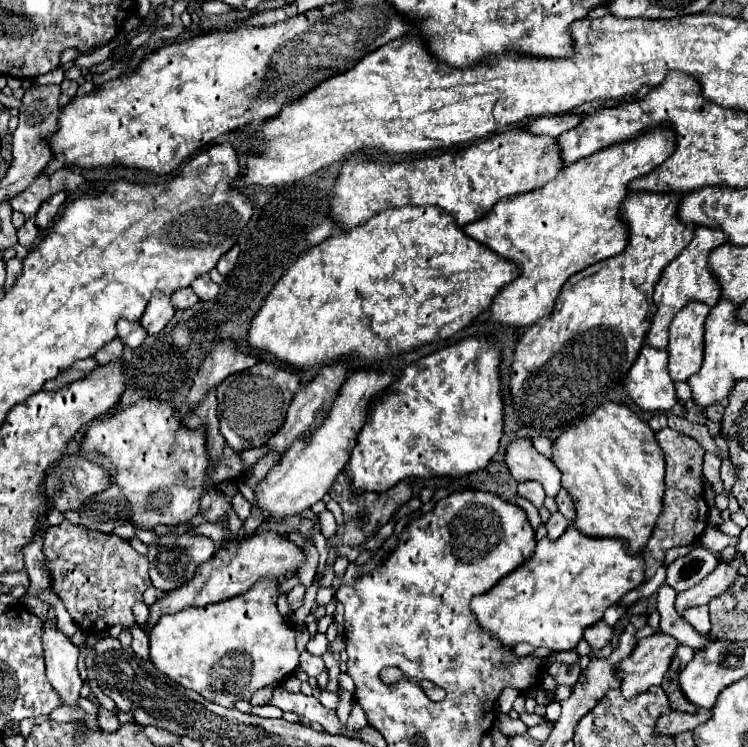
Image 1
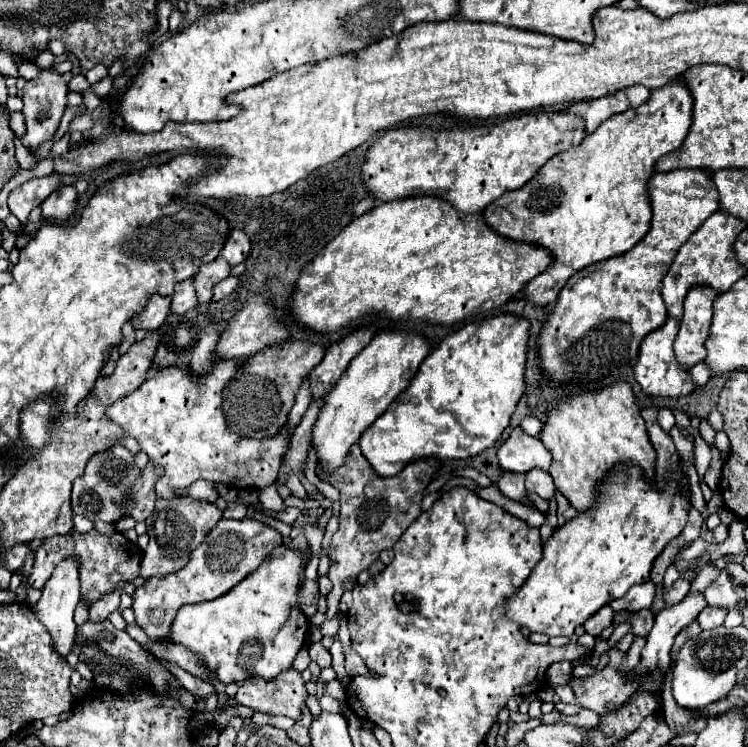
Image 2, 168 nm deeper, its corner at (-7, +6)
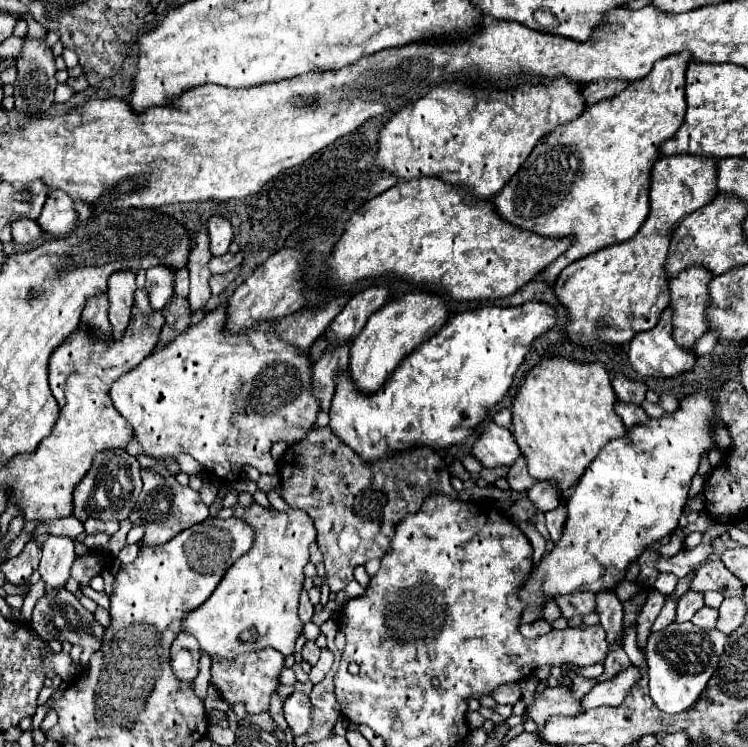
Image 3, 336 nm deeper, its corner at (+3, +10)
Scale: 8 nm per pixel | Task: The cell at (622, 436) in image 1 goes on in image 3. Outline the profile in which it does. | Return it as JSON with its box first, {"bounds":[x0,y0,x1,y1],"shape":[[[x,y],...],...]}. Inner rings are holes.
{"bounds":[511,358,627,492],"shape":[[[543,358],[525,376],[525,382],[519,388],[517,398],[511,406],[513,434],[527,460],[529,474],[539,482],[553,480],[561,492],[571,488],[609,440],[623,438],[627,434],[627,426],[617,416],[615,404],[617,394],[613,390],[611,376],[603,364],[577,364],[567,358]]]}

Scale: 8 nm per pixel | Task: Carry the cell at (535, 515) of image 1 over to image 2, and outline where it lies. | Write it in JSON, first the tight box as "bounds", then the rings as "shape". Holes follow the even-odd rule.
{"bounds":[495,472,525,500],"shape":[[[503,472],[495,486],[511,500],[523,500],[525,498],[525,484],[523,484],[523,474],[511,474],[511,472]]]}

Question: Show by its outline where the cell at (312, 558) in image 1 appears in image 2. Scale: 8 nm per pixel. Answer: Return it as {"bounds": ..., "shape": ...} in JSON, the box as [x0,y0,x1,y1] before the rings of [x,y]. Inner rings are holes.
{"bounds":[259,484,285,512],"shape":[[[273,484],[259,490],[259,502],[263,504],[263,508],[267,508],[267,510],[271,510],[271,512],[285,510],[285,506],[283,506],[283,502],[281,502],[281,496],[277,494],[277,488],[273,488]]]}

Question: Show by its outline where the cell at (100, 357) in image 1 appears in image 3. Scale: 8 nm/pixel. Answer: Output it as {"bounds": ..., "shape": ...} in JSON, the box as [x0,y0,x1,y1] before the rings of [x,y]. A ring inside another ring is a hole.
{"bounds":[109,270,135,338],"shape":[[[121,270],[109,278],[109,322],[113,328],[113,338],[121,338],[129,326],[133,296],[135,296],[135,274],[131,270]]]}

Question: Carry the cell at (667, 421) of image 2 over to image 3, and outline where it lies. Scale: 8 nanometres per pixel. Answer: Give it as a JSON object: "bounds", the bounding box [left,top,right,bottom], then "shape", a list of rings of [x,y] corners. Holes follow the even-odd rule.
{"bounds":[617,402,649,428],"shape":[[[617,402],[617,412],[619,412],[621,420],[627,424],[627,428],[649,422],[649,416],[641,406],[637,408],[637,406],[631,406],[631,404],[625,404],[625,402]]]}

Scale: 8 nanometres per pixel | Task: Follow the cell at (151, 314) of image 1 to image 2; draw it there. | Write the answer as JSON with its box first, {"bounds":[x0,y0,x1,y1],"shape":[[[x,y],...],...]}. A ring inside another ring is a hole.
{"bounds":[171,278,197,314],"shape":[[[189,278],[187,282],[181,282],[175,286],[173,292],[173,300],[171,300],[171,310],[175,314],[185,314],[187,310],[195,308],[197,302],[197,294],[195,294],[195,286],[193,286],[193,278]]]}

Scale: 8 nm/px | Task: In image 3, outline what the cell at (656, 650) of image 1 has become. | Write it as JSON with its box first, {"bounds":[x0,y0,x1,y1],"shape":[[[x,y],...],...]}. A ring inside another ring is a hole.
{"bounds":[527,684,585,730],"shape":[[[559,684],[557,688],[545,688],[541,694],[535,694],[533,706],[527,708],[527,714],[531,720],[537,722],[539,730],[545,724],[545,718],[551,716],[577,716],[585,708],[581,700],[573,698],[573,686],[571,684]]]}

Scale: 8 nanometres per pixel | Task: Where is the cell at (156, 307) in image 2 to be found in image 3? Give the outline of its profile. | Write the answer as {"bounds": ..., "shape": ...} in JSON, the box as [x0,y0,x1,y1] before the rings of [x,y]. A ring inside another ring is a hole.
{"bounds":[145,268,173,310],"shape":[[[165,268],[147,270],[145,290],[147,290],[147,296],[149,296],[153,310],[163,310],[169,304],[169,298],[173,296],[173,274],[171,274],[171,270],[165,270]]]}

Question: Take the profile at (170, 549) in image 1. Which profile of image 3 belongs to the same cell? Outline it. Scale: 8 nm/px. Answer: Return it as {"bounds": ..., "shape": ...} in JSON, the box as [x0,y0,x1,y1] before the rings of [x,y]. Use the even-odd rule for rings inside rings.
{"bounds":[129,470,209,546],"shape":[[[143,470],[143,492],[137,500],[133,512],[129,514],[131,524],[141,524],[145,528],[145,536],[141,546],[161,546],[175,538],[179,532],[203,522],[209,516],[209,508],[201,502],[199,492],[191,490],[189,486],[181,486],[175,476],[159,478],[153,470]]]}

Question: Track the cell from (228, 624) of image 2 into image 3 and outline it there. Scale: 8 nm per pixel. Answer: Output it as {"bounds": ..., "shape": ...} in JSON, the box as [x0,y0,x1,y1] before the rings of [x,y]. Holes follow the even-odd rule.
{"bounds":[181,504,315,658],"shape":[[[259,504],[247,508],[245,522],[257,530],[253,550],[241,556],[233,570],[225,572],[221,586],[197,610],[185,614],[181,630],[199,640],[201,650],[211,658],[237,658],[245,652],[275,648],[283,656],[293,654],[293,648],[303,622],[297,616],[299,592],[303,588],[303,568],[309,562],[309,544],[315,542],[315,526],[303,510],[267,510]]]}

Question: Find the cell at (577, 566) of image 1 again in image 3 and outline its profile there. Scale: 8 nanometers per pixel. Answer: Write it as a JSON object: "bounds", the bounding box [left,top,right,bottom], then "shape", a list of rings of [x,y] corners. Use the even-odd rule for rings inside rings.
{"bounds":[519,394,715,610],"shape":[[[693,394],[681,400],[675,414],[667,414],[659,420],[649,420],[627,430],[627,438],[609,440],[597,458],[587,466],[585,474],[577,482],[573,496],[567,500],[567,520],[561,540],[555,542],[553,550],[543,554],[541,562],[533,566],[531,574],[523,582],[519,600],[525,602],[527,610],[545,610],[547,600],[559,594],[573,592],[603,592],[615,590],[625,578],[625,572],[633,560],[637,560],[651,544],[671,534],[677,524],[681,510],[687,502],[691,478],[699,468],[699,458],[705,450],[713,448],[715,442],[709,436],[709,424],[715,424],[713,402],[707,394]]]}

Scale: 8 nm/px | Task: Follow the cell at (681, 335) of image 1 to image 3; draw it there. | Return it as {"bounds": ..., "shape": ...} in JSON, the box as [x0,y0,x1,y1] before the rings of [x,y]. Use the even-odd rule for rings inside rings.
{"bounds":[669,266,711,348],"shape":[[[691,266],[669,282],[673,338],[681,348],[693,348],[707,332],[705,308],[709,304],[707,284],[711,278],[711,272],[703,266]]]}

